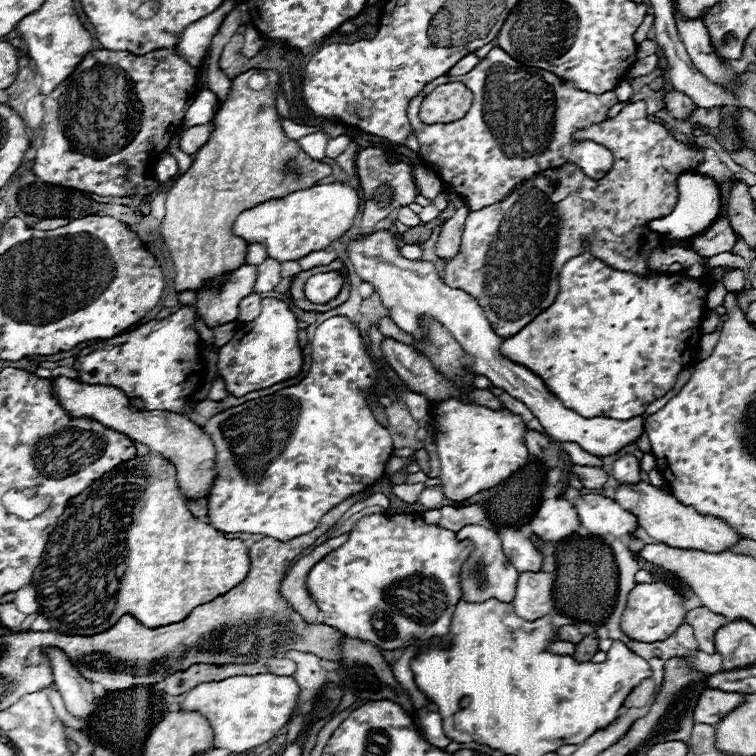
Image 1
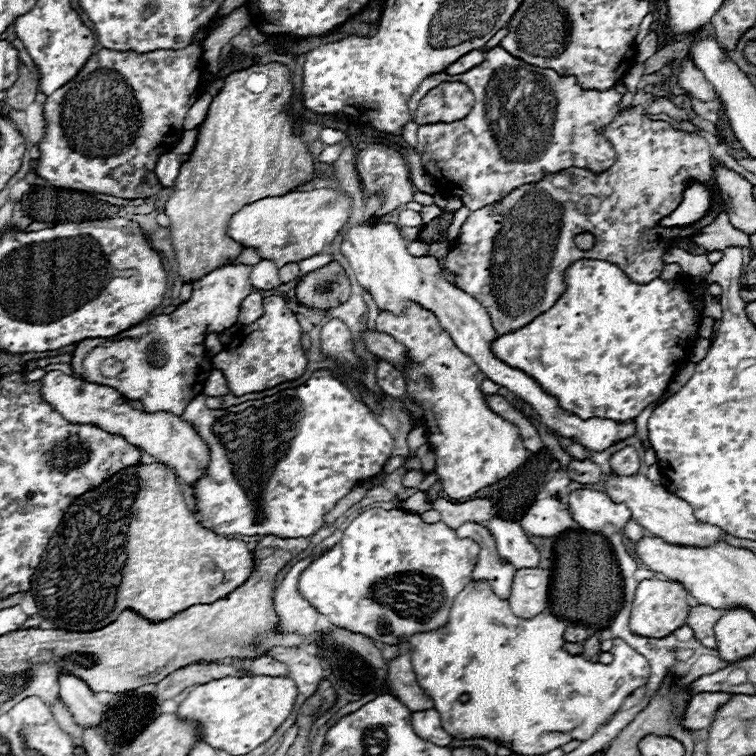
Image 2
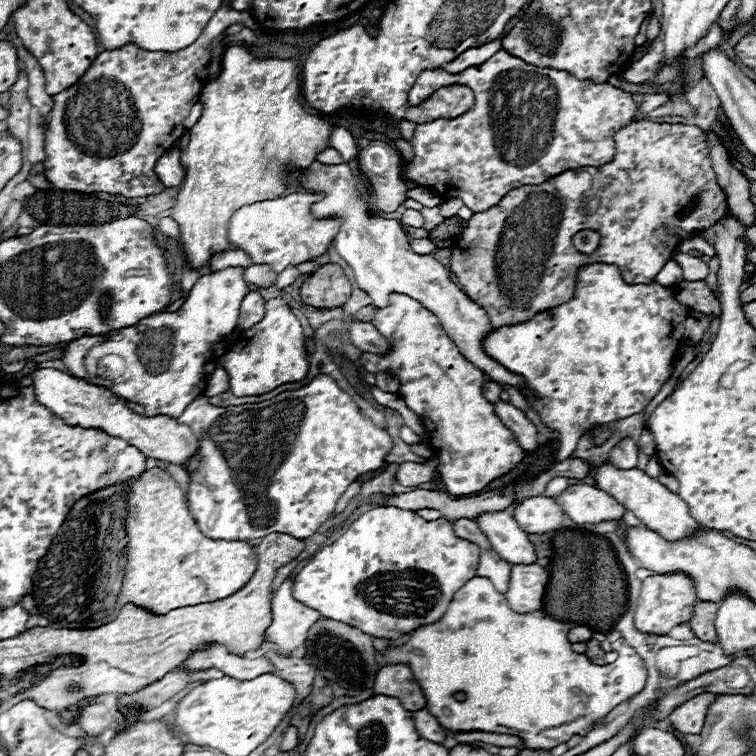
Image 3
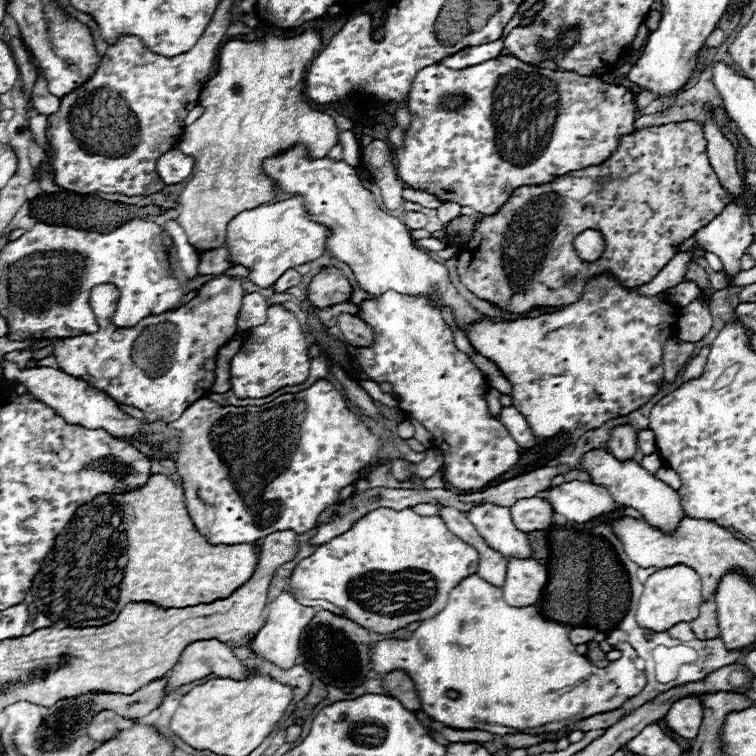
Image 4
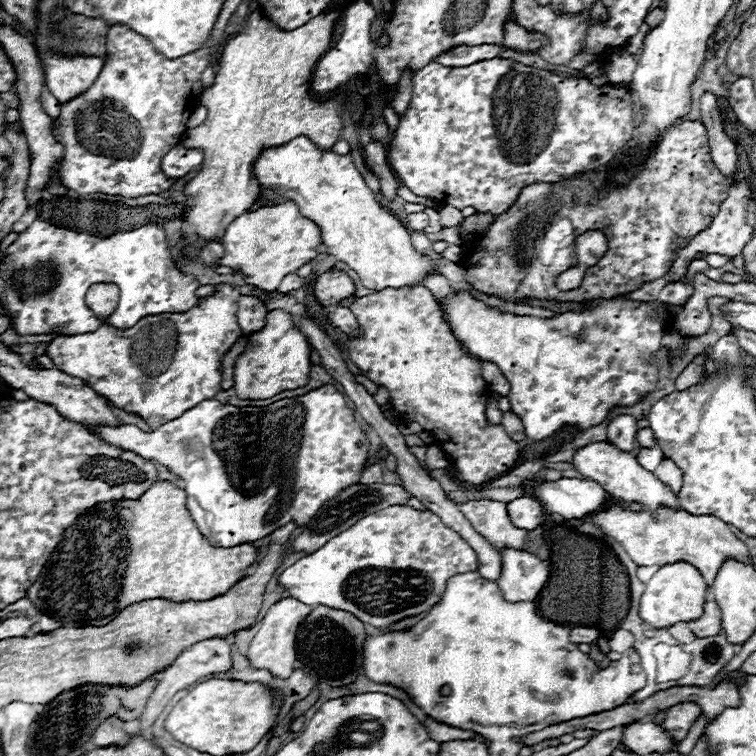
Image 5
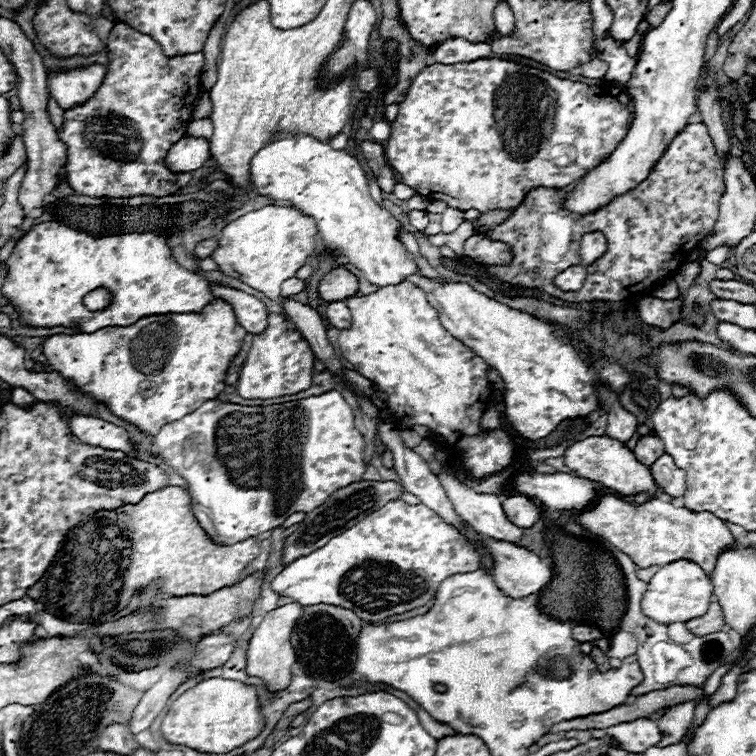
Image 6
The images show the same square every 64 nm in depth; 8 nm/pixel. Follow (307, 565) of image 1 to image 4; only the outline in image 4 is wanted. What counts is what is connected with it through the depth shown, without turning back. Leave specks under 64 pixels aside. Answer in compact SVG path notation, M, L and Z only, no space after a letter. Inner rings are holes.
M282 592L274 602L268 604L266 610L266 626L262 626L262 630L258 632L256 640L252 642L252 650L268 662L274 662L280 668L290 668L300 652L300 636L304 632L304 628L310 624L310 620L314 618L316 610L302 606L294 600L294 596L290 592Z

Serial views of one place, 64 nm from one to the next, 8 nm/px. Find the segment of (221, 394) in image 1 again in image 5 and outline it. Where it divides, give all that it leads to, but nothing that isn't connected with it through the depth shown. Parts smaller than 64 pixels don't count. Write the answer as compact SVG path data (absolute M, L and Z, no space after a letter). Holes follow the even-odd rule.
M242 335L240 340L224 354L224 358L222 358L222 380L220 380L222 390L228 390L234 386L234 362L246 350L246 344L248 344L248 336Z

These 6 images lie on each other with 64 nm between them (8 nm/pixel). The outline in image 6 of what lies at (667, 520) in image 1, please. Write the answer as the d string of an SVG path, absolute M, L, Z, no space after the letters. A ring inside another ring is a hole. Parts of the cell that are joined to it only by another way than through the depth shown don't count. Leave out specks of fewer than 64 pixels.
M590 436L586 440L570 444L564 454L564 464L572 472L576 472L580 478L602 482L602 488L618 492L622 496L638 496L638 494L646 492L648 498L654 498L654 492L662 494L662 490L654 482L650 470L644 464L640 464L624 444L620 444L618 440L608 438L608 436Z

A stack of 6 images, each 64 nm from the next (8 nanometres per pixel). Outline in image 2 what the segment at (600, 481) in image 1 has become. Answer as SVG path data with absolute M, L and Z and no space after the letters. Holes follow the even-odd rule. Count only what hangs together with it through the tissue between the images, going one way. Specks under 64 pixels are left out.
M572 460L568 466L568 476L570 480L580 484L598 484L602 480L602 470L592 460L584 460L584 462Z

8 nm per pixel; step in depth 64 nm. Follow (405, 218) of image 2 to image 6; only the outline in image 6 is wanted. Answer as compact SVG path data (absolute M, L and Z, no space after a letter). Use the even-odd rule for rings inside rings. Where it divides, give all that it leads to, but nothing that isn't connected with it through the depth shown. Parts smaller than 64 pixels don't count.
M412 210L412 212L408 214L408 222L412 224L414 230L424 232L424 228L428 226L428 212L426 212L426 210Z

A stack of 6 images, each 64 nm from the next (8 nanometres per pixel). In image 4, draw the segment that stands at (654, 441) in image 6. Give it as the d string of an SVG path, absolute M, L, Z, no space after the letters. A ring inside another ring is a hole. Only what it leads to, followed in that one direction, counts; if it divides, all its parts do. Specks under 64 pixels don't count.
M656 452L650 454L650 456L644 456L644 460L642 460L642 468L648 470L650 474L656 474L656 472L662 468L662 458L660 458Z

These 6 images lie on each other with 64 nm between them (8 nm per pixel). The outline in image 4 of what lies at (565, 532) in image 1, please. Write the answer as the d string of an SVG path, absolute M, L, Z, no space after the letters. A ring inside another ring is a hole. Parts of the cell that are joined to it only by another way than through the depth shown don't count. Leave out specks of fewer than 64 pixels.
M534 496L534 498L522 498L512 508L510 514L514 518L514 524L522 532L534 532L534 530L546 530L554 524L554 510L552 504L546 498Z

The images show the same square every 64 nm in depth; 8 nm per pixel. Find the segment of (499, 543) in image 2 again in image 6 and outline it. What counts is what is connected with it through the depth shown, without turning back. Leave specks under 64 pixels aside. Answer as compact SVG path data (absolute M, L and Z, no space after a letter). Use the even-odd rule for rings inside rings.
M442 474L440 482L442 482L442 486L444 486L444 490L446 490L446 494L448 494L448 498L450 498L452 506L454 506L454 510L458 510L458 514L462 516L462 520L466 524L470 524L478 534L482 534L486 538L492 538L496 542L510 542L510 544L520 546L524 530L518 528L518 526L514 526L508 520L508 516L502 510L502 502L500 502L498 496L494 496L494 494L476 494L464 482L460 482L454 474Z

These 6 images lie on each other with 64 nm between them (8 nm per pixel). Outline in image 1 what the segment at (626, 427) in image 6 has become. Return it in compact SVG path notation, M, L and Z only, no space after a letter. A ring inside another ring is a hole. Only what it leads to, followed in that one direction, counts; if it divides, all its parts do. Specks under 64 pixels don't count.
M624 456L614 462L614 478L620 484L638 484L640 482L640 464L634 456Z

